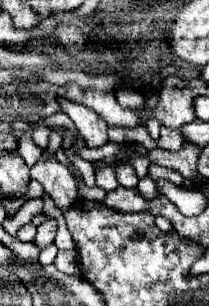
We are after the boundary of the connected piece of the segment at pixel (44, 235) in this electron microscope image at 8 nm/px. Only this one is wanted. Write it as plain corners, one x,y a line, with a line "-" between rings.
48,219
46,223
42,223
40,227
38,227
38,235
36,235
36,245
40,247
40,249
44,249
46,245
50,245
50,243
54,243
54,237
56,237
56,221
54,219

